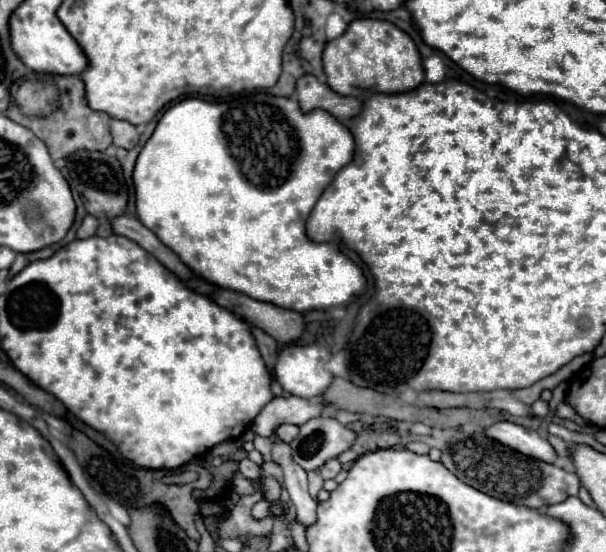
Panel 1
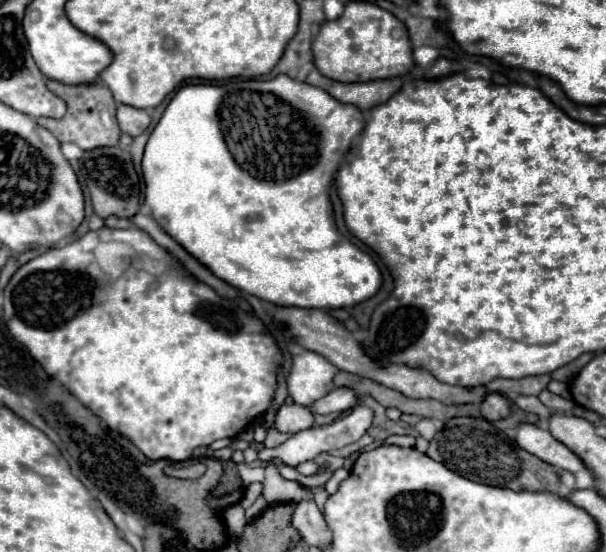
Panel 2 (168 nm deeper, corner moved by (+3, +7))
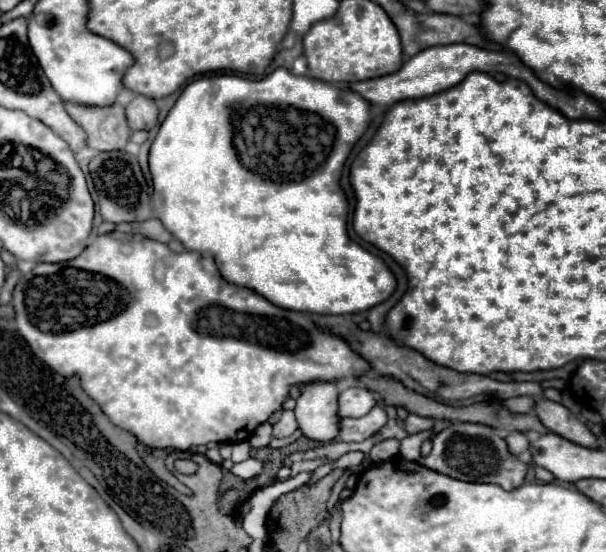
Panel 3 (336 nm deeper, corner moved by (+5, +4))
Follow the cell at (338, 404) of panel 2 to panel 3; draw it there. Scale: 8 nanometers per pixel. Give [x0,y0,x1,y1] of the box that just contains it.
[339,387,375,417]

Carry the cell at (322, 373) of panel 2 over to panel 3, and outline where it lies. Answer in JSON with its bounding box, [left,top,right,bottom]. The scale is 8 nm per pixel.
[295,383,341,443]

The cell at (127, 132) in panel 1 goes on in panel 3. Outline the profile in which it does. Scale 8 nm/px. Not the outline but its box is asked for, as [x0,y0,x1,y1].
[125,95,159,131]

